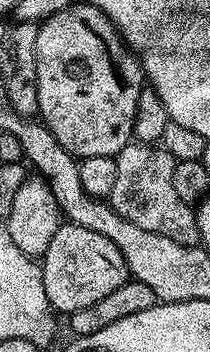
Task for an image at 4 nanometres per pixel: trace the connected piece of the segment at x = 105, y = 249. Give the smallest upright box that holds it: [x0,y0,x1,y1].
[39,223,130,315]

